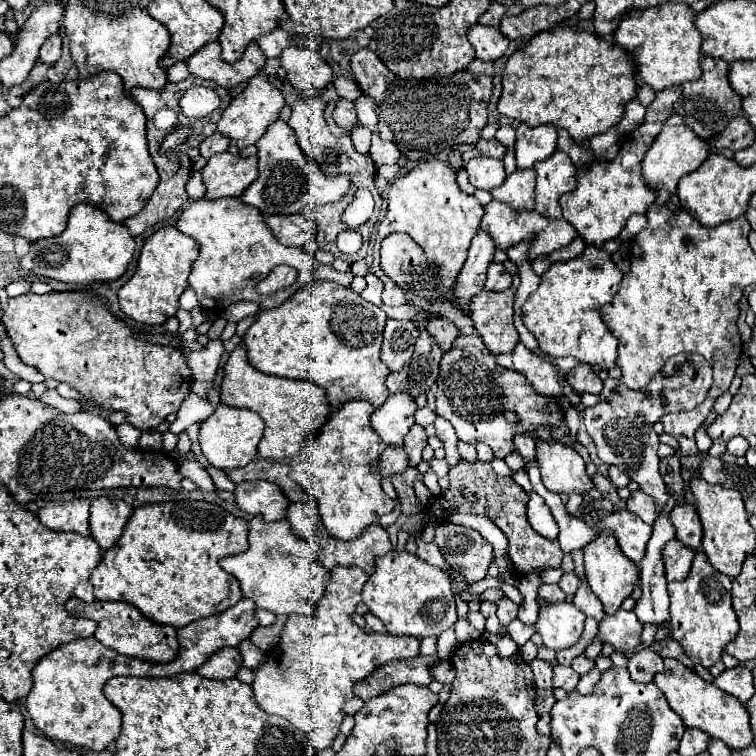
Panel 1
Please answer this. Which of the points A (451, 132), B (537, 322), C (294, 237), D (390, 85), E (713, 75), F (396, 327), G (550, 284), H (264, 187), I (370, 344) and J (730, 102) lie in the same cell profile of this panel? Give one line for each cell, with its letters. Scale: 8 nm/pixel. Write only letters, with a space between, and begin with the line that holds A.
A D
B G
C
E J
F
H
I

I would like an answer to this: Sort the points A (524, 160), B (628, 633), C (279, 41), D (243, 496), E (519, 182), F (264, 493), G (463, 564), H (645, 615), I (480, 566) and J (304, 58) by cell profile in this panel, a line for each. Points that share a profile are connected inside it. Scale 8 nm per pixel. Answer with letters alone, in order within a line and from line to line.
A
B
C
D F
E
G I
H
J

